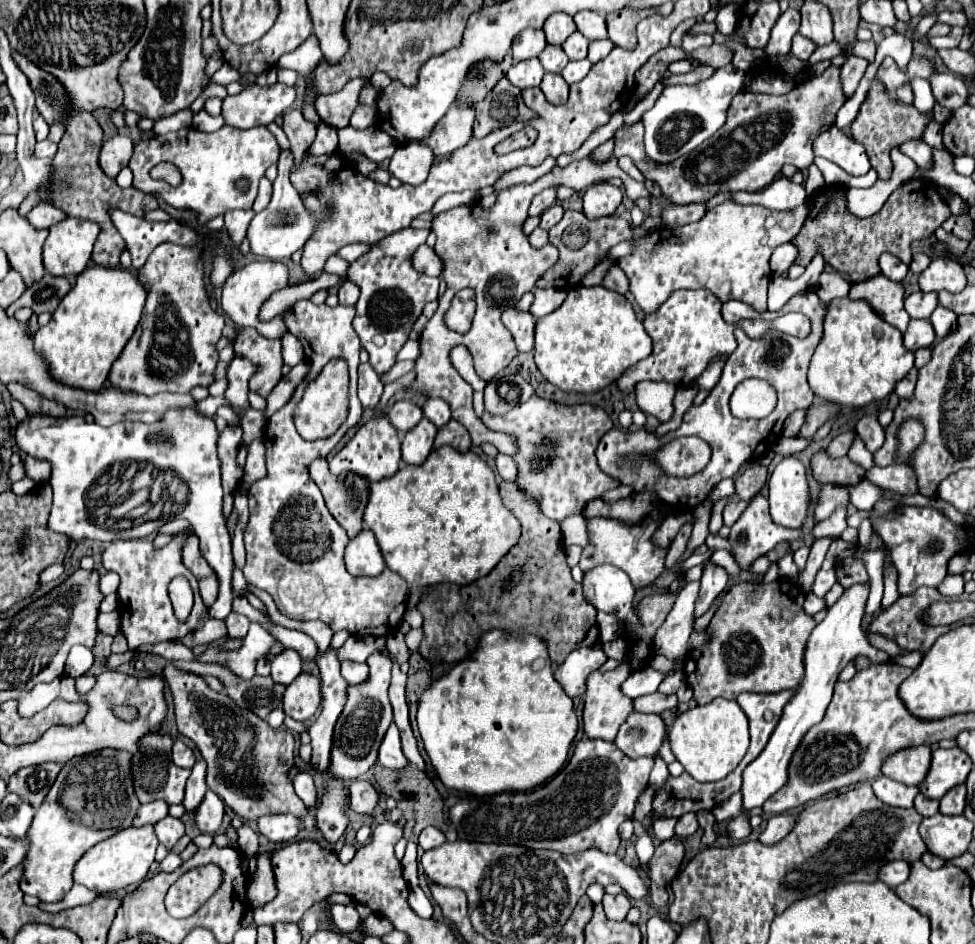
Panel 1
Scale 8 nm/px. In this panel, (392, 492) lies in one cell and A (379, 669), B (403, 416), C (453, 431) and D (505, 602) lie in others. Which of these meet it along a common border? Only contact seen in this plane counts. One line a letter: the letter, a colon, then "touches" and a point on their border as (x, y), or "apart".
A: apart
B: apart
C: touches (452, 447)
D: touches (499, 560)

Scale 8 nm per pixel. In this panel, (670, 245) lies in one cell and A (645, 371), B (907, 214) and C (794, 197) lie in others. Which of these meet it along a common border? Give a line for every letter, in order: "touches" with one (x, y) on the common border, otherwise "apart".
A: touches (691, 289)
B: touches (804, 222)
C: touches (754, 203)

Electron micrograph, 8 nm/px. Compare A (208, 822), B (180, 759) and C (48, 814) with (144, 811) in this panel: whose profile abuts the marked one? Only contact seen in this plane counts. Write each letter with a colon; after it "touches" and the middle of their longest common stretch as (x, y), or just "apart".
A: apart
B: apart
C: touches (136, 813)

